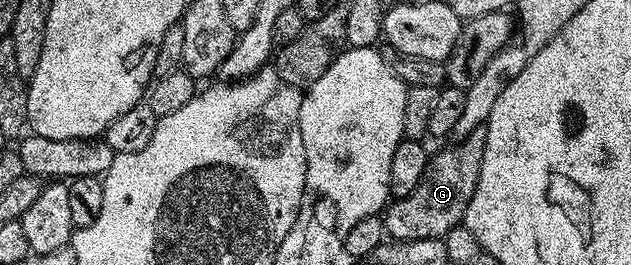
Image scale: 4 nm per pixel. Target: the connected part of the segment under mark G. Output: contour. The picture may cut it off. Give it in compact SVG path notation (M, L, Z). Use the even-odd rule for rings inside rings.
M487 126L479 127L470 133L470 137L455 142L454 147L448 147L437 155L435 152L429 158L426 173L422 173L422 181L418 181L414 193L389 202L382 215L389 240L405 243L419 239L443 239L450 229L463 224L466 205L470 205L470 197L474 197L478 173L482 173L487 132Z

